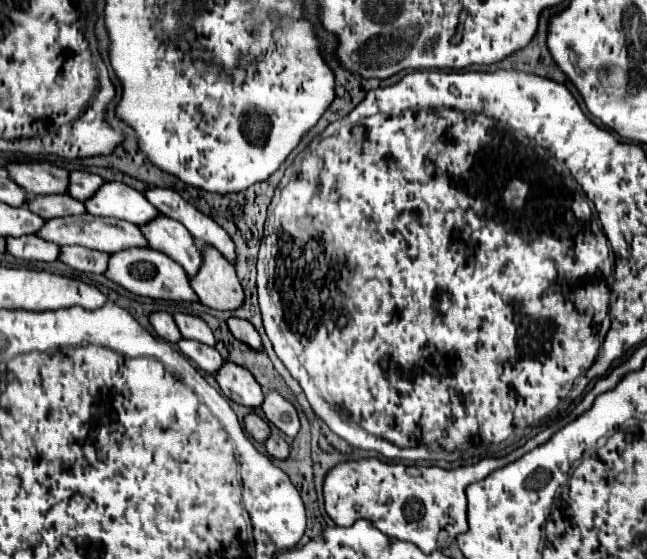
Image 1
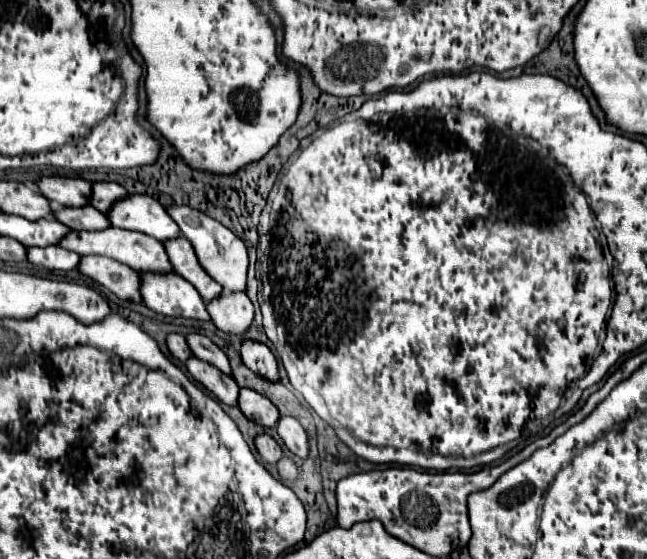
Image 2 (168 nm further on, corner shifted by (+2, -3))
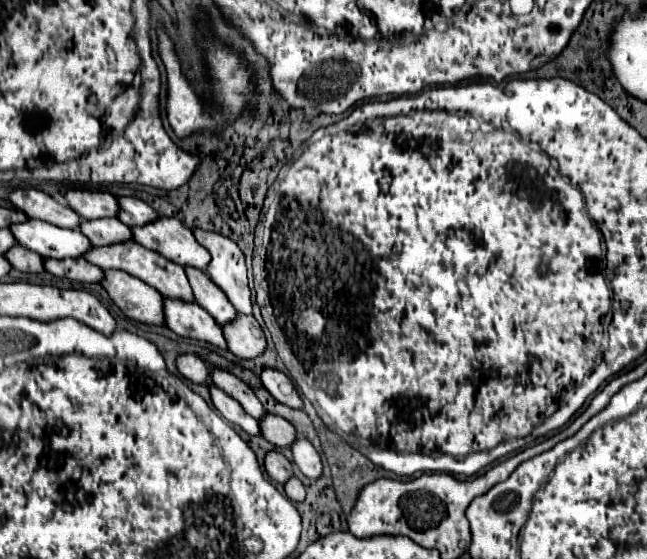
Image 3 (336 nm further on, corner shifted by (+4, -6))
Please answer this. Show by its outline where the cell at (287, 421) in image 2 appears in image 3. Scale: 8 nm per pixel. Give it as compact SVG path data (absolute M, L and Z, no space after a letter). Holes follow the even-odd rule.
M298 437L296 443L292 443L292 455L294 455L294 463L310 481L316 481L322 477L322 459L318 451L312 447L312 443Z

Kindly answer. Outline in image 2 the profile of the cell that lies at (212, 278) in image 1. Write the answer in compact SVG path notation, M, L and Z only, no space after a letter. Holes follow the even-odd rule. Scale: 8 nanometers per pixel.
M246 292L220 294L206 304L206 310L220 330L232 334L246 332L254 318L254 306Z

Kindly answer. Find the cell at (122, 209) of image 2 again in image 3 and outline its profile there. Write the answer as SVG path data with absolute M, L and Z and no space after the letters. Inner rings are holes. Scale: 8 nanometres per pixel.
M160 217L158 221L144 227L134 227L132 231L134 239L142 247L160 253L172 263L200 271L206 271L210 263L208 251L196 241L194 233L174 217Z

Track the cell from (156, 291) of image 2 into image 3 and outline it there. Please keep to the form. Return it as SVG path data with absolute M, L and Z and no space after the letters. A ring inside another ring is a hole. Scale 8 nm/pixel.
M166 299L164 313L168 327L176 335L228 349L222 327L198 303L180 303L176 299Z

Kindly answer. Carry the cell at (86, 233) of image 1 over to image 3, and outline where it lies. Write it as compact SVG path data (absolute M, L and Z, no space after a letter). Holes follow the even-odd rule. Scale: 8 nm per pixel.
M136 241L118 243L118 245L112 245L112 247L94 247L92 251L88 251L86 259L90 263L96 263L102 269L126 271L126 273L142 279L144 283L148 283L150 287L154 287L156 291L160 291L168 299L180 299L180 301L186 301L186 303L194 303L194 293L192 293L192 287L188 283L188 277L186 277L184 269L176 267L176 263L168 263L166 259L160 259L160 255L156 255L154 251L148 251L146 247L140 247Z

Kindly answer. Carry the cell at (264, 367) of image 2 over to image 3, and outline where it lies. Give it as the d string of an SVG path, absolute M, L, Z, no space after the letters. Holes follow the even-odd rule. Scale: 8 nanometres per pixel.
M264 369L260 375L264 387L274 395L274 399L290 409L302 409L302 399L294 387L294 383L276 369Z

